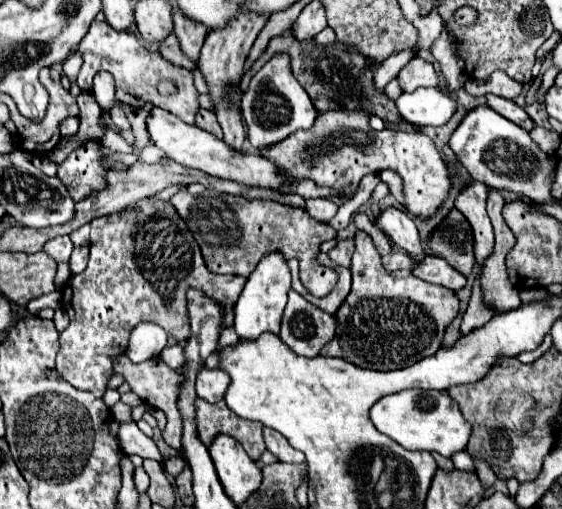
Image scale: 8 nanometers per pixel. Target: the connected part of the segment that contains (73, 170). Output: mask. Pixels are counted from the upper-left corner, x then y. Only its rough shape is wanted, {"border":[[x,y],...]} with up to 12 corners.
{"border":[[97,141],[71,151],[57,171],[73,201],[105,189]]}

